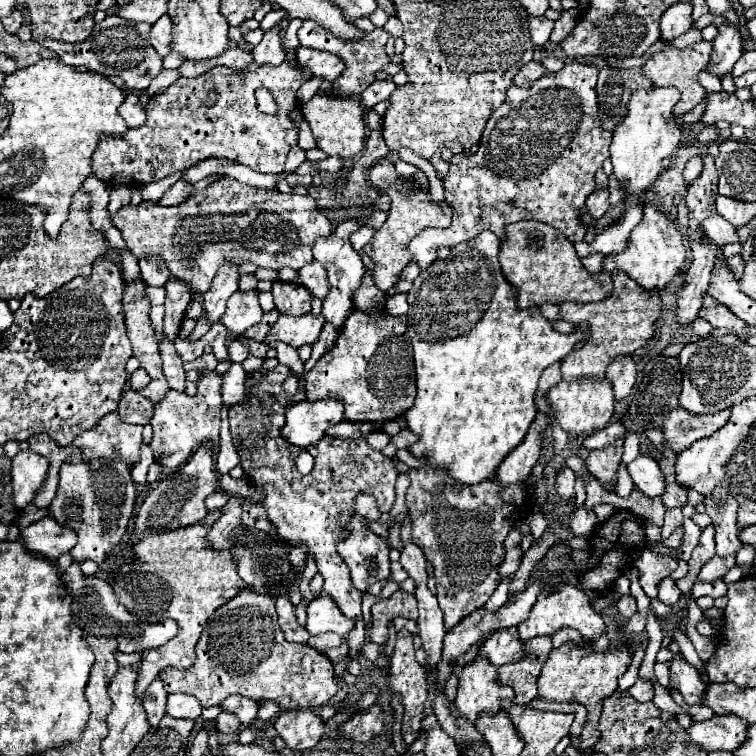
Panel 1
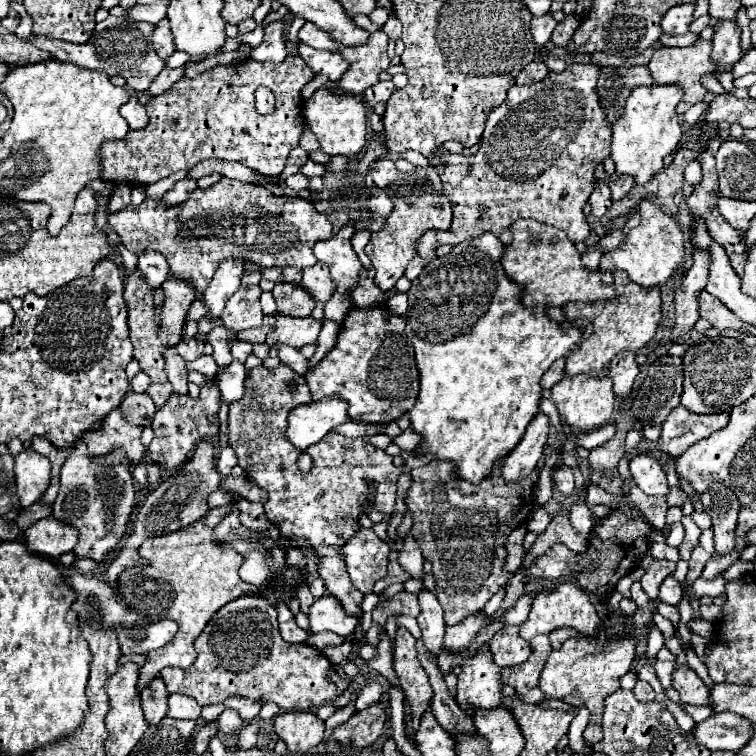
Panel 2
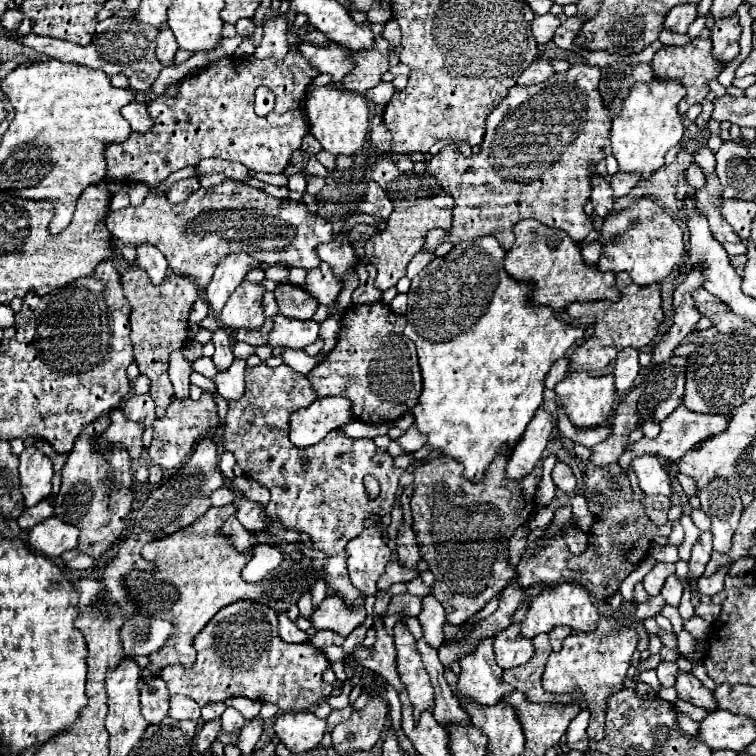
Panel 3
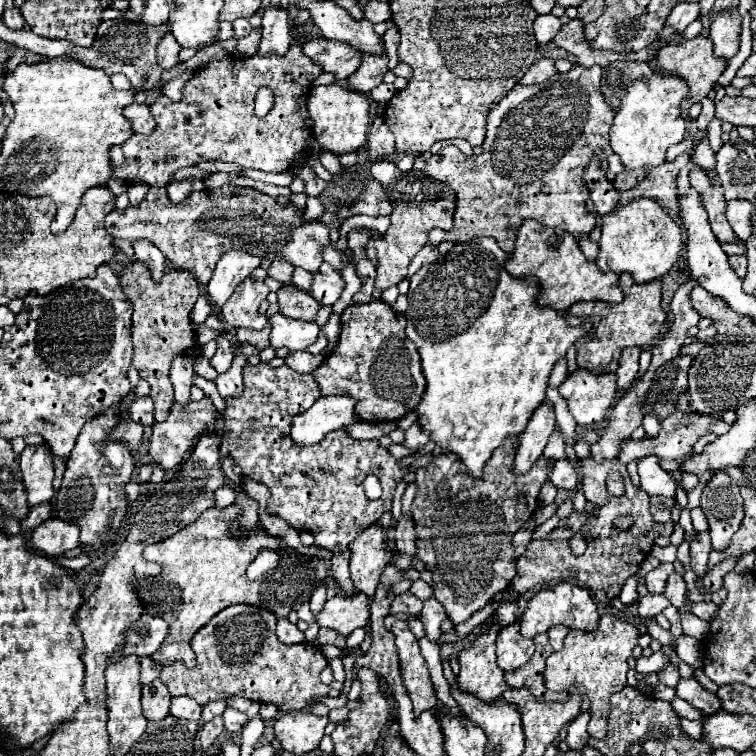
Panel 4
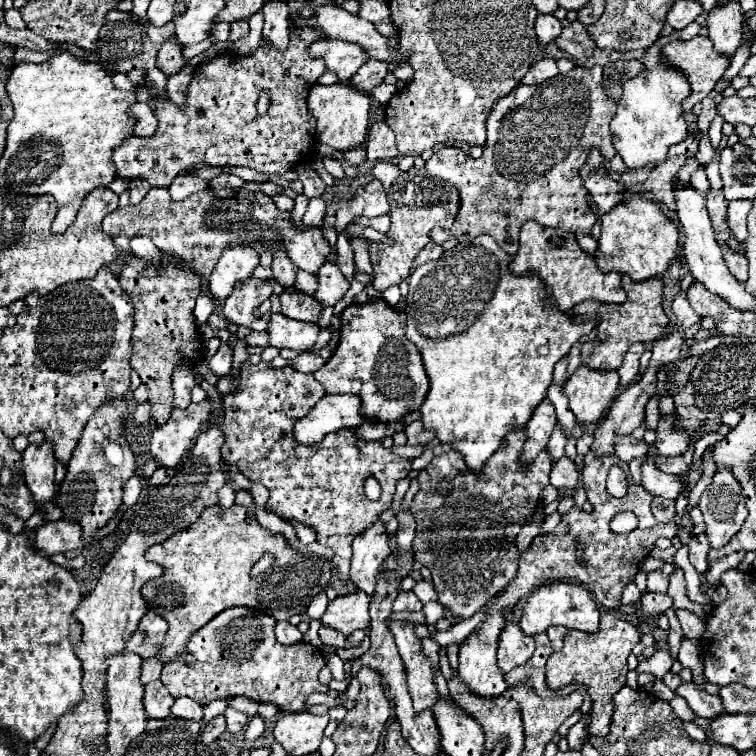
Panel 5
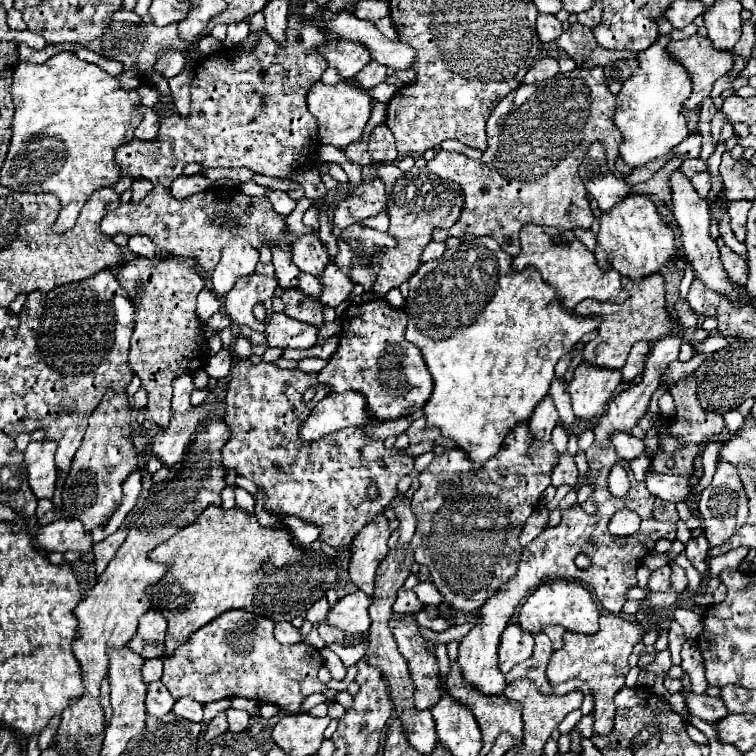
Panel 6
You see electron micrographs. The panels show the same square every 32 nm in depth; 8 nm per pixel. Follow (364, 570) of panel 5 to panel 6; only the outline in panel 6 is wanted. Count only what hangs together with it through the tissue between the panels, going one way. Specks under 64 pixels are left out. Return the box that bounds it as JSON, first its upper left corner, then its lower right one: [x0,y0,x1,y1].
[348,512,392,596]

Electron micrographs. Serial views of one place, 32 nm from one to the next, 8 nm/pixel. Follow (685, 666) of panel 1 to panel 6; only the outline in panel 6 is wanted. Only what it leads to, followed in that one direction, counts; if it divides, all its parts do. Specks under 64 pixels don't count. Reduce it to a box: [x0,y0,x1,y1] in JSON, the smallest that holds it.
[686,692,728,724]

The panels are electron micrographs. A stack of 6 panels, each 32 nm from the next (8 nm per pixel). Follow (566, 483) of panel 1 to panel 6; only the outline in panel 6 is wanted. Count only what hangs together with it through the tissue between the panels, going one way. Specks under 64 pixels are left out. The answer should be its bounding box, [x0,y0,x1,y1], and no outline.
[552,452,578,486]

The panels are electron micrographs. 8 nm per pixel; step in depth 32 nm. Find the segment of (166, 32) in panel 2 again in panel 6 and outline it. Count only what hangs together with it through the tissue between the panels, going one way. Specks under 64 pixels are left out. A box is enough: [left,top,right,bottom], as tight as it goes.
[156,50,186,78]

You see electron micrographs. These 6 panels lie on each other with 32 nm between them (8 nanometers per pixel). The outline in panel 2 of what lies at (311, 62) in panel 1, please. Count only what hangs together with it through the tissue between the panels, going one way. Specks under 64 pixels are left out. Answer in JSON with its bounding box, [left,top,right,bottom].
[298,44,350,82]

